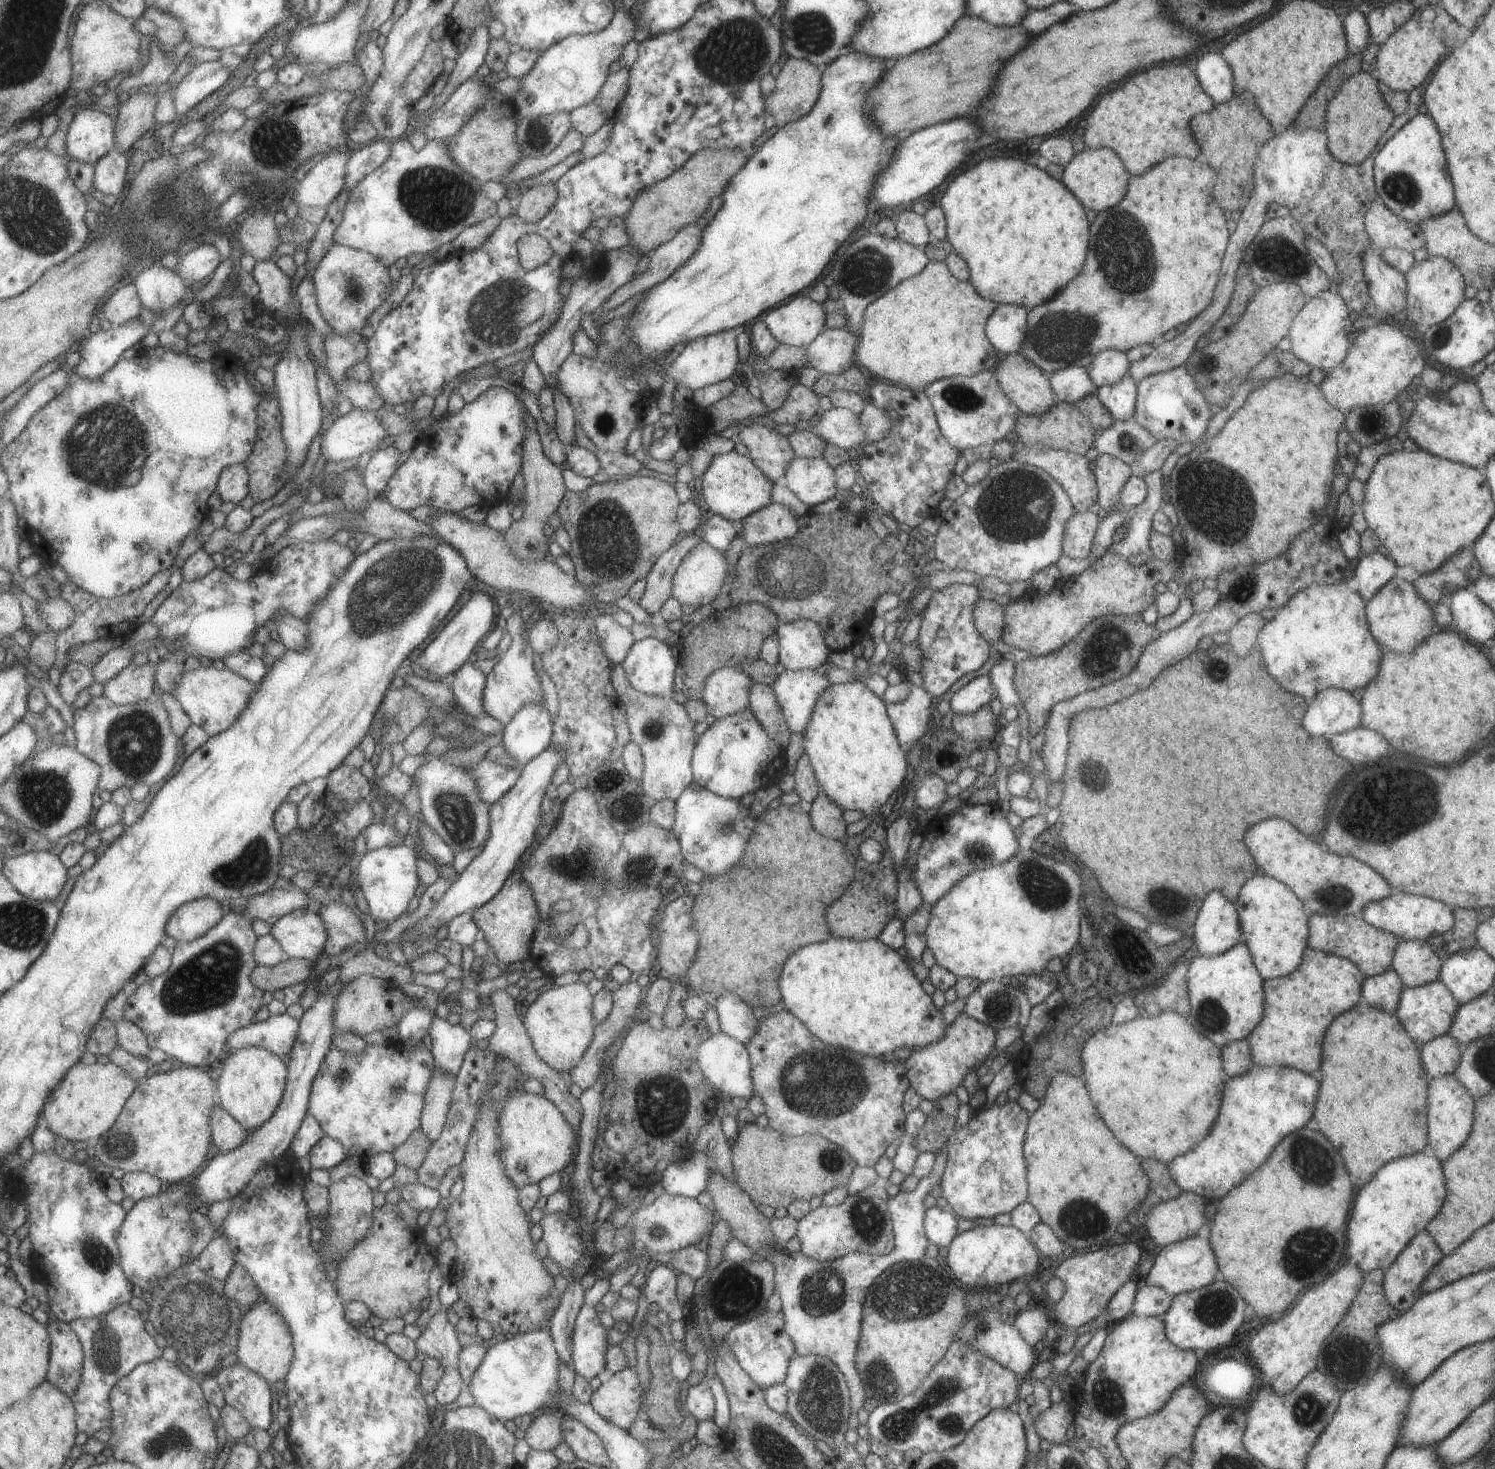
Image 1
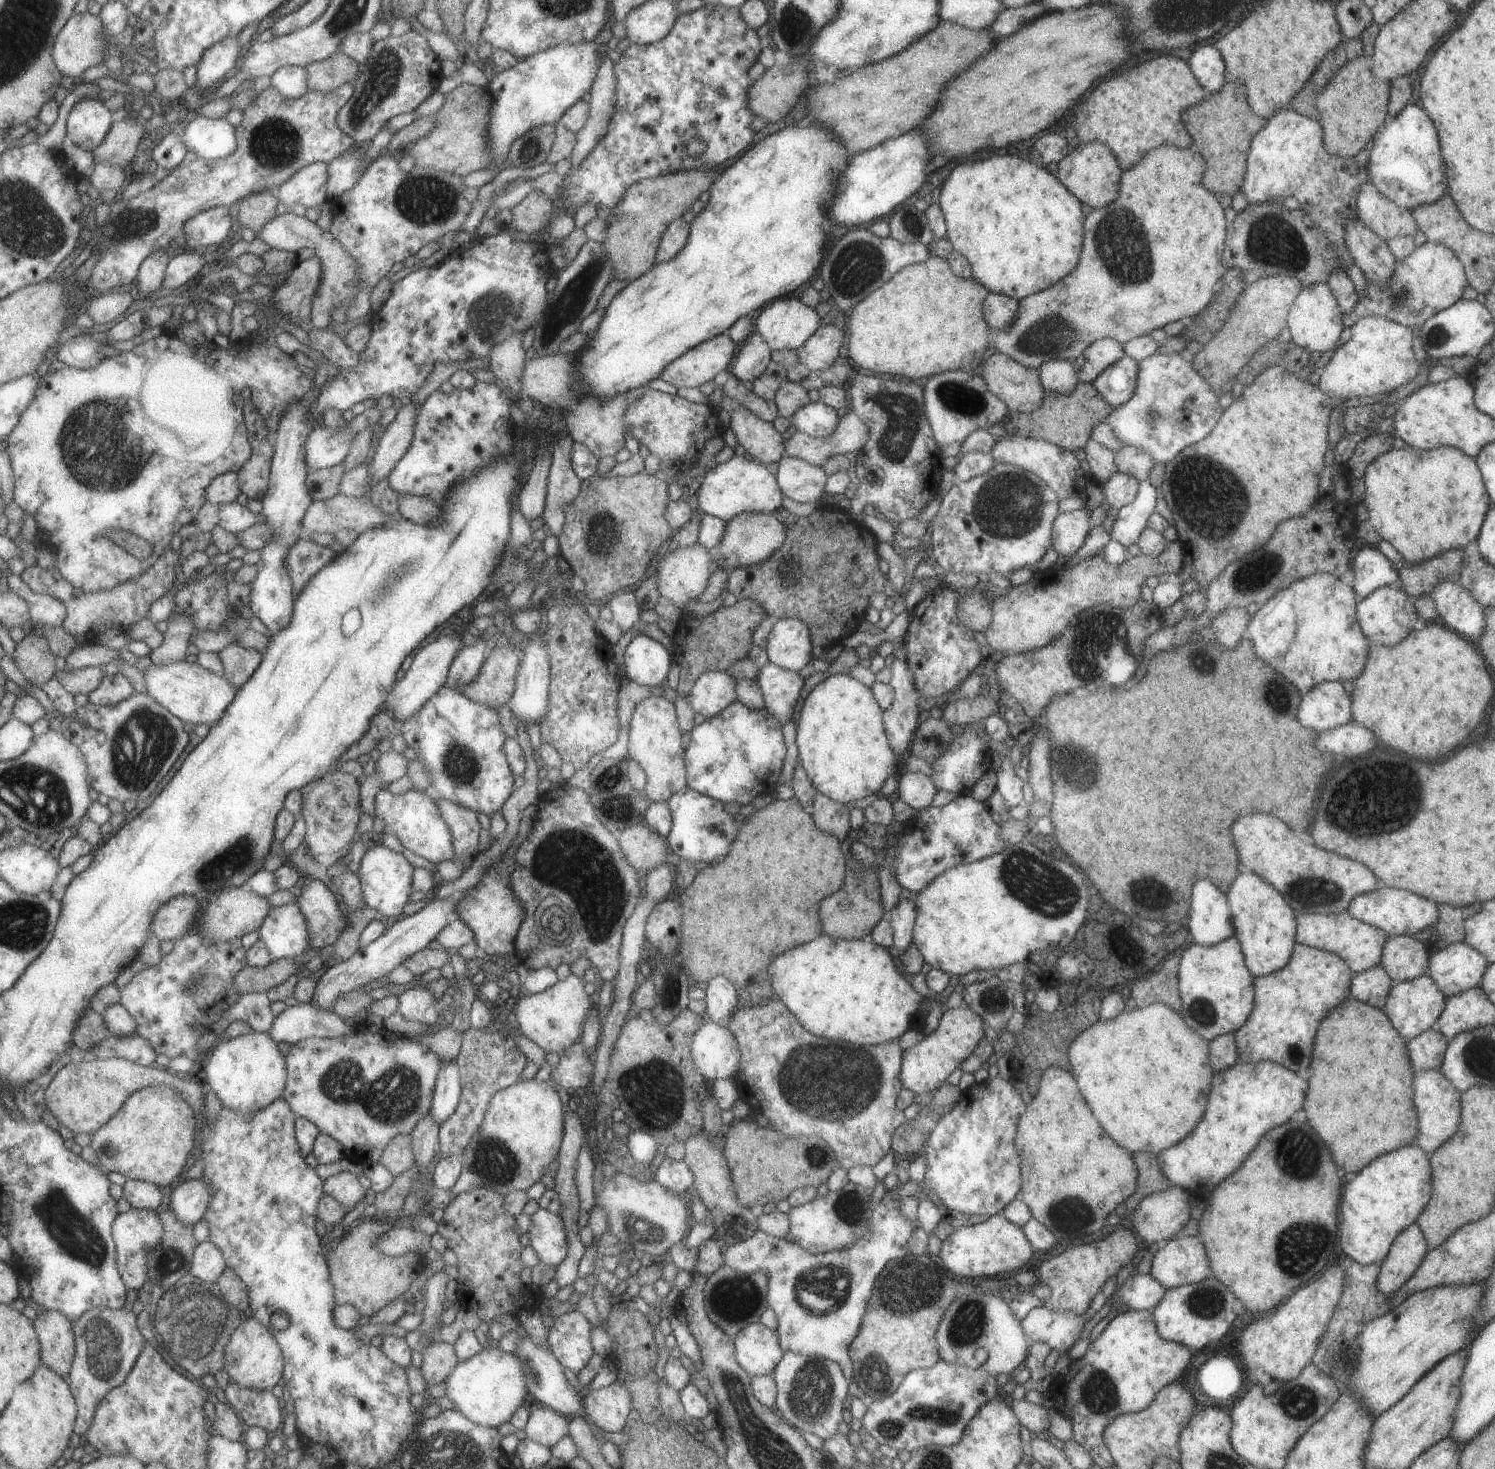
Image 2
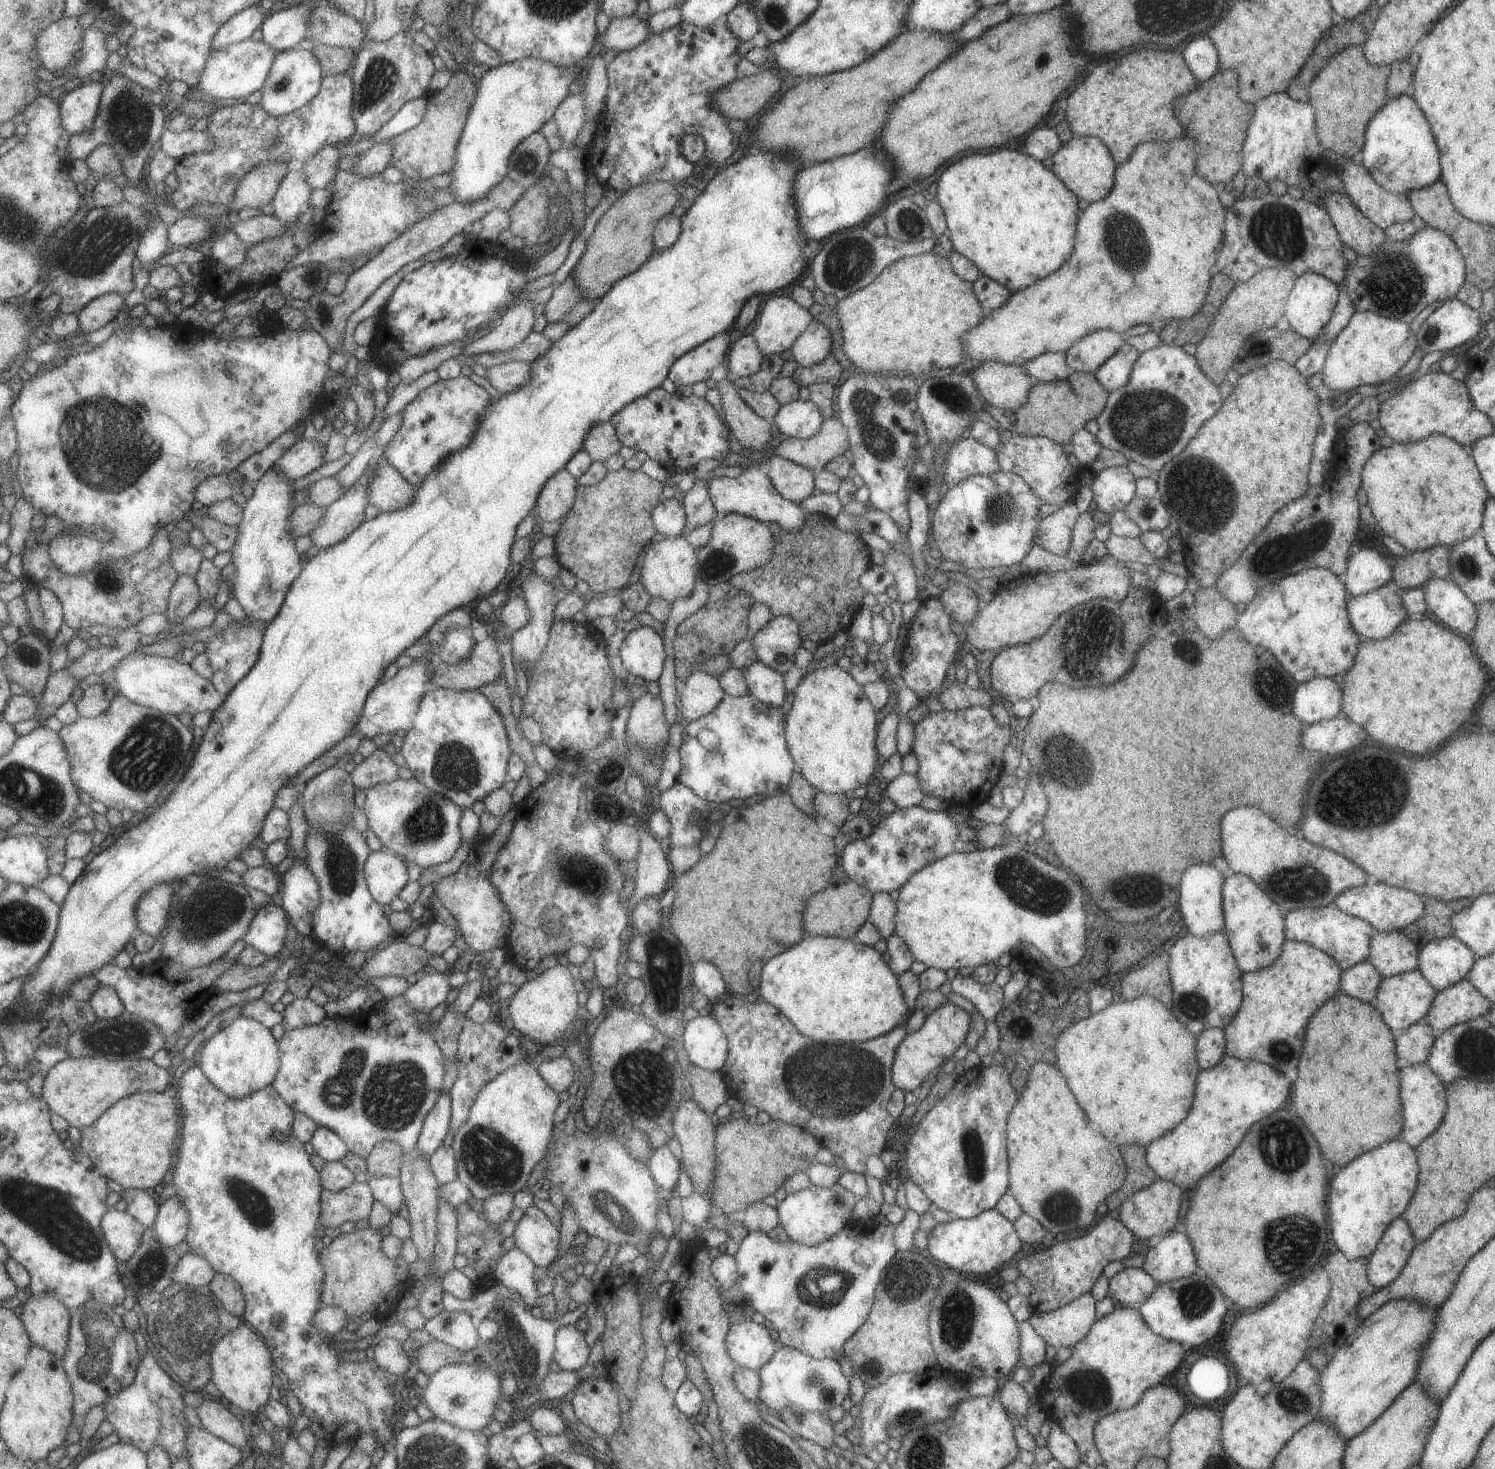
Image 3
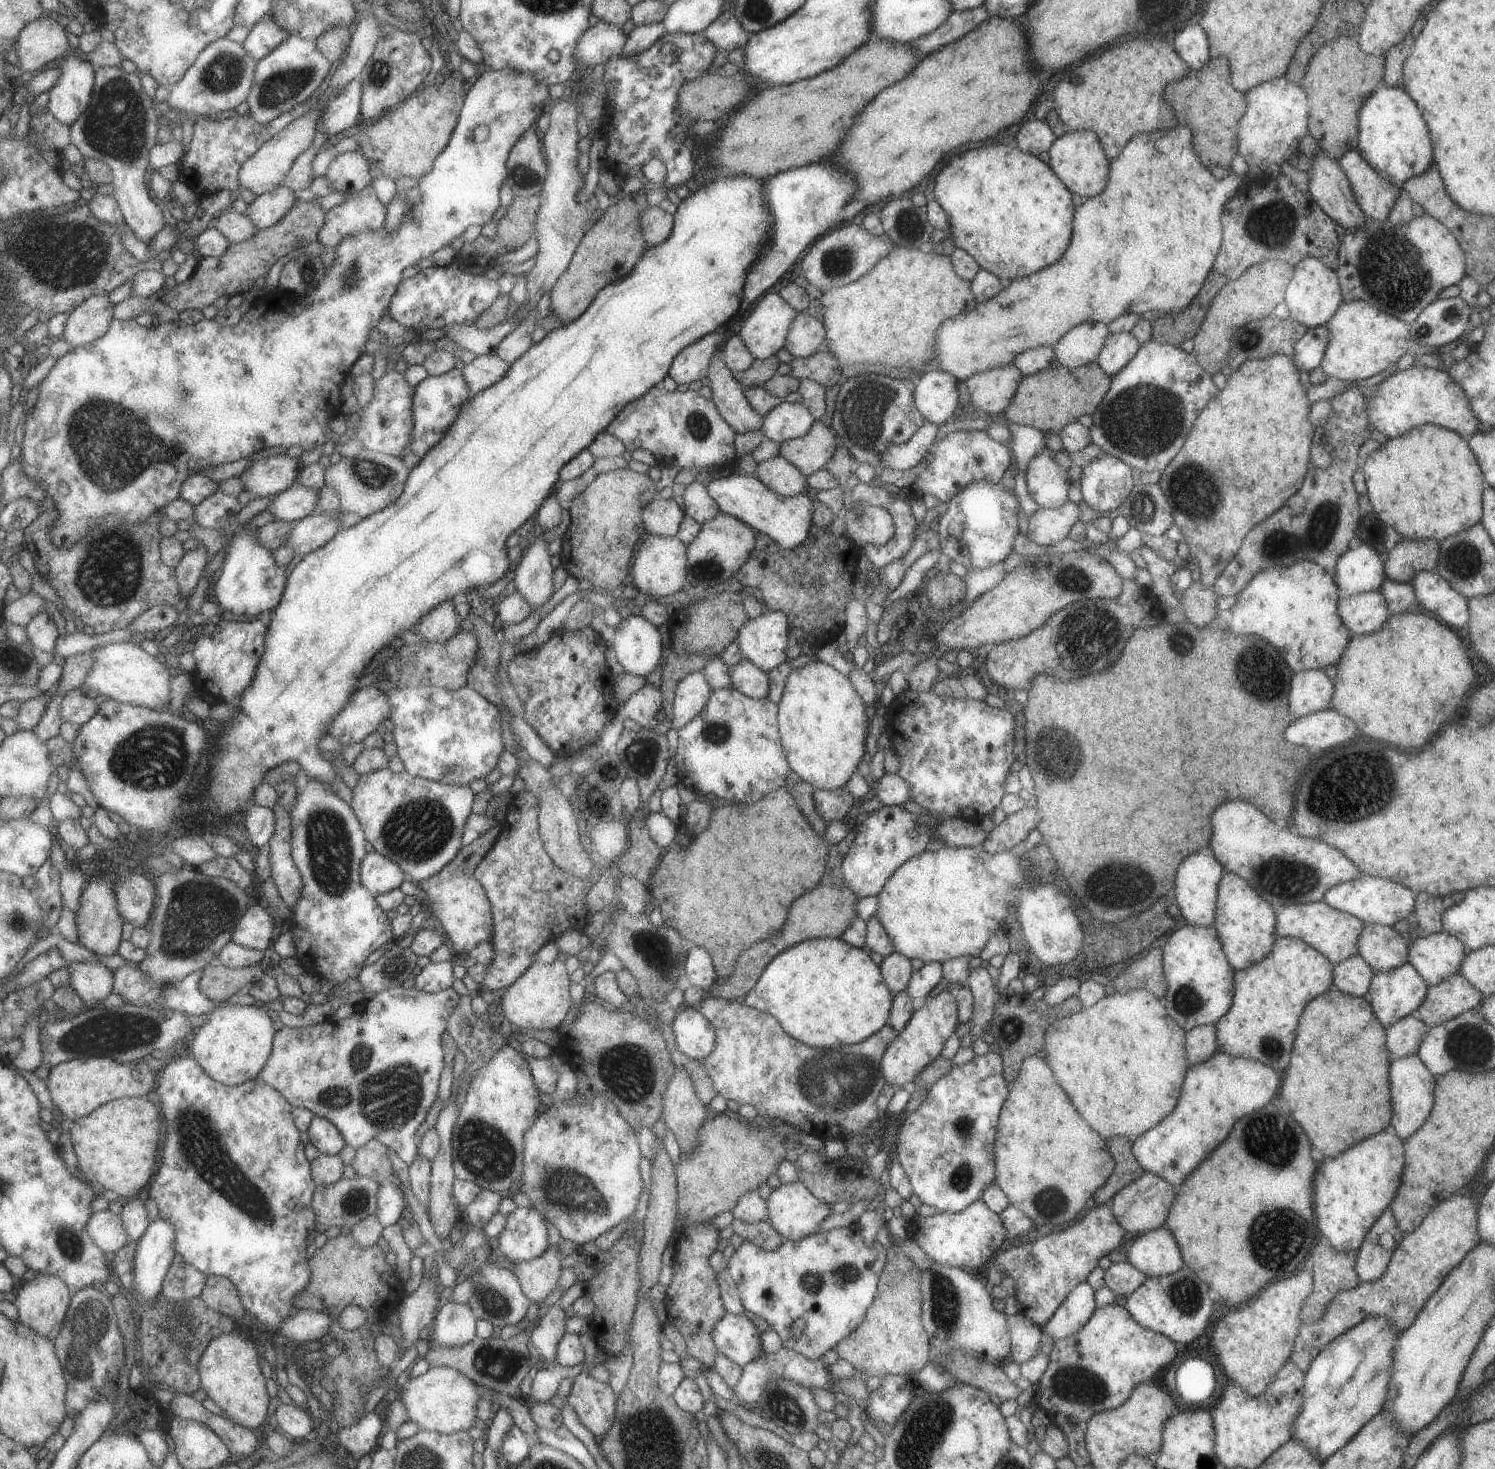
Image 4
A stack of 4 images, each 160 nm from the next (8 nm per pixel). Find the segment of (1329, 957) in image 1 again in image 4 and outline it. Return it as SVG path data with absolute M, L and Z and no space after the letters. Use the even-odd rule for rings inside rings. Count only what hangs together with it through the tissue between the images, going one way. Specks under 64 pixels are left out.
M1273 938L1269 954L1257 964L1233 972L1233 999L1229 1011L1215 1022L1217 1052L1254 1059L1275 1071L1287 1068L1295 1040L1297 1018L1303 1006L1329 991L1333 965L1297 938Z

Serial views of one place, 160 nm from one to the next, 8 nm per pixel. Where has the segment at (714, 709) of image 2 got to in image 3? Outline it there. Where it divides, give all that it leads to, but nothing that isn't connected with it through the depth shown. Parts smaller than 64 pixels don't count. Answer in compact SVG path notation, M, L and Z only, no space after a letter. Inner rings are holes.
M693 671L679 686L679 707L676 713L679 718L689 722L707 715L721 702L724 694L717 682L717 677L702 671Z

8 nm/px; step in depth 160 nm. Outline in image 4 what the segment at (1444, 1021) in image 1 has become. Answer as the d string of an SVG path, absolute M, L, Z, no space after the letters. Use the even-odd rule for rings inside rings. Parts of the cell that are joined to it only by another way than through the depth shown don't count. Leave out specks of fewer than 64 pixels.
M1406 963L1398 968L1375 972L1371 978L1366 999L1373 1008L1373 1014L1377 1016L1377 1020L1383 1024L1383 1027L1391 1026L1399 1018L1404 1018L1419 1007L1425 994L1427 994L1427 988L1428 986L1421 979L1421 976Z

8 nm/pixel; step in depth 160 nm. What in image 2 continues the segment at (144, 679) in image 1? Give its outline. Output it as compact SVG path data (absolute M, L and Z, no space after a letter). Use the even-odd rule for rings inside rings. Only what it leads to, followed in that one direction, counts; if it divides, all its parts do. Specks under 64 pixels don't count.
M116 673L115 675L106 675L101 682L101 686L89 695L88 702L93 706L111 706L124 702L127 698L136 693L133 688L133 682Z

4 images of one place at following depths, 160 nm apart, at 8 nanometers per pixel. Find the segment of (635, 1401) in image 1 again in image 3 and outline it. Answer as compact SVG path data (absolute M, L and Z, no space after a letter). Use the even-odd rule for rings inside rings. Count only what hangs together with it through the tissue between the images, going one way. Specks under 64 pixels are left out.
M591 1375L580 1380L570 1396L575 1418L602 1438L609 1438L620 1424L618 1392L607 1378Z

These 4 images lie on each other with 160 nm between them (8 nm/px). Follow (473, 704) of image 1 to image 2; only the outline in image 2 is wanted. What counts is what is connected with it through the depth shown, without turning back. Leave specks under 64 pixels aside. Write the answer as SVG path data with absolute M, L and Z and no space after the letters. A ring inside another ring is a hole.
M476 638L473 645L461 646L461 650L455 652L455 658L449 664L446 686L457 689L469 684L477 676L486 655L486 641L481 638Z

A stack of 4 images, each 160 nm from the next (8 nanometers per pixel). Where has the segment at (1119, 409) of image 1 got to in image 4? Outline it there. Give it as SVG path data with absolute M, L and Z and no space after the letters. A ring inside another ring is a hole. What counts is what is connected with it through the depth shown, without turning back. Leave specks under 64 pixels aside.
M1130 332L1109 334L1096 359L1096 364L1111 377L1137 353L1140 343Z

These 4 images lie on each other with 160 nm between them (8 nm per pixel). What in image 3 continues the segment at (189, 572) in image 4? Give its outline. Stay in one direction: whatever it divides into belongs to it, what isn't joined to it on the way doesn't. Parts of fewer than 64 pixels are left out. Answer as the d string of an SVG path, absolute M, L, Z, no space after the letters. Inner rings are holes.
M181 575L170 597L170 606L166 613L168 620L175 625L181 624L197 610L201 600L200 587L196 578Z

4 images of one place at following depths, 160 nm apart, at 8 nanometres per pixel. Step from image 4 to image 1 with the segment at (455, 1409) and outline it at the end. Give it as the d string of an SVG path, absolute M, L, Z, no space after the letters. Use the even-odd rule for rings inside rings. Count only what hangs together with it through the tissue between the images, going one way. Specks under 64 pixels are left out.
M549 1330L513 1335L509 1340L497 1342L486 1350L481 1364L473 1370L473 1378L464 1382L464 1388L475 1400L474 1405L485 1410L489 1418L504 1422L525 1414L536 1414L550 1409L551 1398L559 1390L557 1358Z

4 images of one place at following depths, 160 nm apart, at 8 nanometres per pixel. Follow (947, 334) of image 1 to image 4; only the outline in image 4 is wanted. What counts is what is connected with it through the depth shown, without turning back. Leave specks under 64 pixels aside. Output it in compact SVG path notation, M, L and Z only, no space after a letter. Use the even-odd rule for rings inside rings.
M893 245L891 250L887 252L885 258L881 258L871 270L867 270L867 272L865 272L863 276L859 276L855 282L845 284L840 288L825 290L825 292L821 294L821 298L819 298L819 306L821 306L821 314L823 314L821 324L823 324L825 328L823 348L833 354L833 358L837 360L840 367L852 364L862 364L863 366L881 364L881 366L891 367L895 370L900 368L922 372L924 367L926 367L926 363L929 362L929 360L933 358L933 354L935 354L935 330L937 330L937 326L939 326L945 318L953 318L953 316L957 316L957 314L963 314L963 312L973 310L975 304L976 299L971 293L970 282L962 280L955 274L950 262L950 256L936 253L923 254L919 249Z

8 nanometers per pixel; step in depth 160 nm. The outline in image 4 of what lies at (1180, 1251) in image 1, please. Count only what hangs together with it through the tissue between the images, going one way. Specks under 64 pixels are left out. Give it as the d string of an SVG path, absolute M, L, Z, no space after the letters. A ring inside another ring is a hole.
M1165 1226L1149 1230L1133 1240L1125 1256L1128 1264L1146 1278L1169 1275L1184 1266L1177 1244Z

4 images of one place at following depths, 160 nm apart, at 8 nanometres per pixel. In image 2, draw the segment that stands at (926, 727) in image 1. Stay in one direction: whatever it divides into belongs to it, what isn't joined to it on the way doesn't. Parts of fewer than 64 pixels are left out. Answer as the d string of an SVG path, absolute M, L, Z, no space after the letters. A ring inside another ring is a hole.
M891 656L887 666L889 667L890 674L888 684L894 692L894 700L888 708L882 710L881 720L883 722L883 730L885 730L885 736L887 736L887 742L889 742L891 752L897 755L900 759L903 759L910 749L913 730L918 726L922 717L922 715L919 714L919 710L917 710L917 700L919 700L920 694L915 689L912 675L906 662Z

